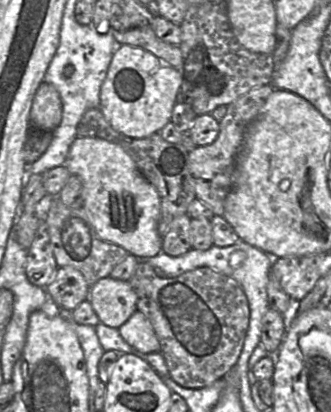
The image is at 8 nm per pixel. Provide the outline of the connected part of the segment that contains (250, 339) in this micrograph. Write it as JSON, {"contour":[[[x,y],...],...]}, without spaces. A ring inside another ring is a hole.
{"contour":[[[239,238],[235,244],[227,247],[218,247],[216,245],[212,245],[207,250],[190,249],[185,254],[178,257],[169,256],[161,251],[153,257],[138,259],[150,264],[155,269],[156,274],[162,278],[174,278],[182,275],[185,272],[200,267],[208,267],[215,272],[235,279],[239,283],[247,297],[250,315],[249,326],[245,336],[243,348],[238,361],[235,364],[235,368],[239,376],[245,376],[245,378],[248,378],[248,361],[256,346],[260,344],[262,319],[269,308],[267,285],[270,276],[271,264],[273,263],[274,258],[279,257],[270,256],[264,251],[252,246],[249,243],[246,243],[245,241],[242,241]]]}

